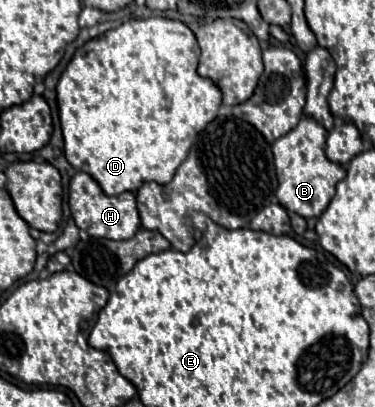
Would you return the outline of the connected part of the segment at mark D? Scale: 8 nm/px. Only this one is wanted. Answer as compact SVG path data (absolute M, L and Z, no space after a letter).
M150 16L150 18L132 18L124 24L120 24L114 30L104 32L102 36L86 42L82 48L76 50L74 58L70 60L68 68L62 72L58 86L56 86L56 94L58 94L58 108L60 108L60 126L62 126L62 134L64 134L64 154L66 160L76 168L82 170L86 174L90 174L108 196L116 196L122 192L136 192L144 182L158 182L158 184L168 184L176 172L176 168L184 162L184 158L188 156L190 146L194 144L198 132L202 132L206 128L206 124L210 124L216 114L218 108L222 104L222 92L220 88L210 80L210 78L202 78L198 76L196 68L198 68L198 42L196 36L192 34L192 30L180 22L180 20L172 20L172 18L162 18L162 16Z

